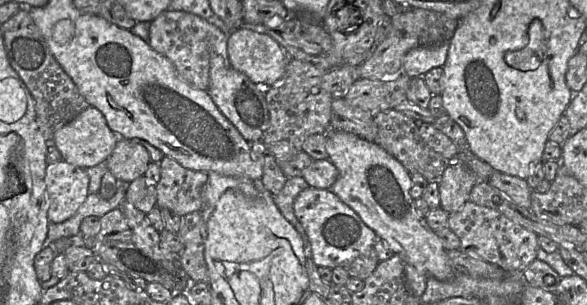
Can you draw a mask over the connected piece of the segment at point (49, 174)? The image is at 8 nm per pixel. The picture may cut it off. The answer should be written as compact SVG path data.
M65 161L47 165L45 184L49 197L47 216L50 223L62 223L70 219L89 195L86 169Z

